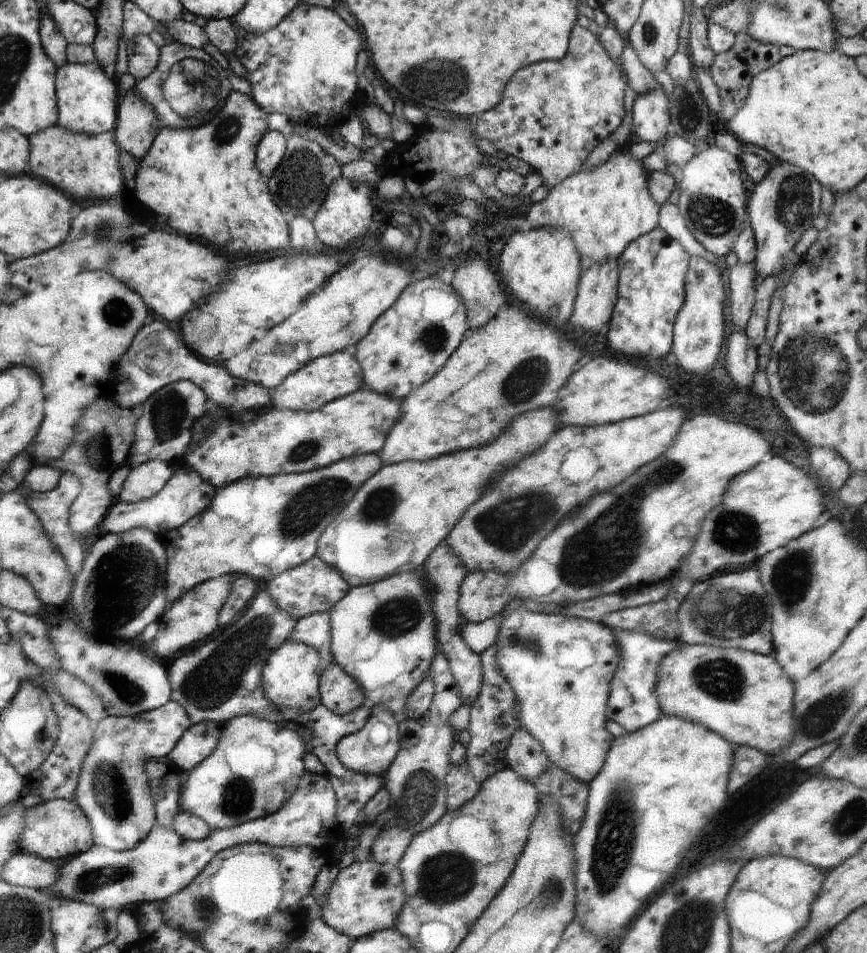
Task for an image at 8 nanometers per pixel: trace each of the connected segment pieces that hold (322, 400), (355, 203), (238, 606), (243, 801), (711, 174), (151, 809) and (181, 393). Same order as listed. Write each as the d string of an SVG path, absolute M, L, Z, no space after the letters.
M338 351L315 358L304 364L298 372L288 376L280 386L271 391L272 406L279 409L312 412L331 400L364 389L364 376L352 351Z
M340 176L338 180L334 180L330 184L322 206L315 214L313 225L318 240L330 248L338 248L338 250L346 252L346 248L352 240L362 238L368 232L368 228L372 224L372 216L374 216L372 208L368 186L363 183L354 183L346 180L344 176Z
M246 575L237 576L233 581L231 594L218 615L220 629L230 626L245 611L255 594L256 582Z
M248 714L230 719L220 729L214 752L188 771L179 794L180 808L205 820L211 830L229 829L278 812L298 790L305 773L306 750L292 729Z
M714 142L677 171L680 198L677 204L686 228L710 254L724 258L738 235L751 226L742 182L742 161Z
M172 699L164 706L139 715L138 718L107 714L105 718L94 724L94 743L86 756L85 764L82 764L75 802L89 818L96 844L112 850L130 850L149 836L157 824L157 815L156 801L152 798L151 788L148 786L146 763L151 758L169 755L190 725L184 708Z
M180 380L159 388L140 407L137 422L137 443L133 444L131 466L138 466L149 460L167 462L182 457L198 420L208 413L210 400L207 394L190 380Z

